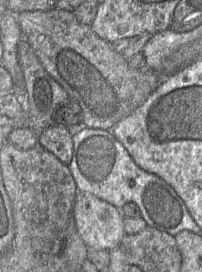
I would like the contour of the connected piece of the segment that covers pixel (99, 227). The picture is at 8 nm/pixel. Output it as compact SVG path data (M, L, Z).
M78 192L73 204L72 217L75 221L78 233L87 247L110 251L116 248L126 235L121 209L117 209L110 203L96 196Z

